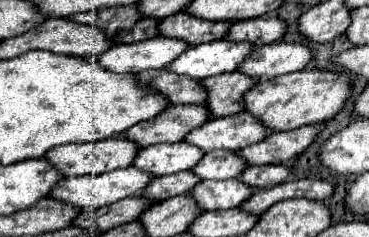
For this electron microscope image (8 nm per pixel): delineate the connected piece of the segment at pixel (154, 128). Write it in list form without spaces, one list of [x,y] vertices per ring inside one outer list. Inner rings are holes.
[[[172,105],[160,117],[144,121],[126,131],[126,137],[138,145],[178,143],[184,141],[186,133],[200,127],[210,119],[206,105]]]

